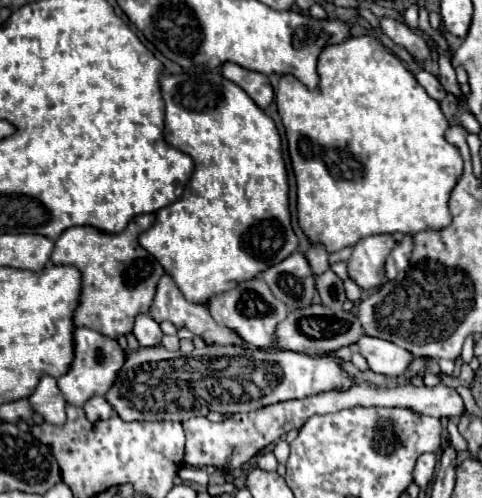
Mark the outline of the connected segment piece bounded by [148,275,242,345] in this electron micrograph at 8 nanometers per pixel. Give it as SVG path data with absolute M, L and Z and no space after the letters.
M164 275L160 279L154 303L148 313L158 323L170 321L176 327L186 327L194 335L202 337L206 343L220 343L220 345L242 343L242 339L236 337L236 333L232 333L230 329L220 329L220 325L212 321L212 315L208 313L206 305L186 301L170 275Z

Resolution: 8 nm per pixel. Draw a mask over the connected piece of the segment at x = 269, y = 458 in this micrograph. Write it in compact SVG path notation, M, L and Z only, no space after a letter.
M262 451L262 453L258 455L258 467L264 471L275 471L278 467L278 461L276 461L274 453Z

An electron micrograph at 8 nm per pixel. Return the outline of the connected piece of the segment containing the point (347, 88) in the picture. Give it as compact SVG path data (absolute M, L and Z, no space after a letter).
M362 35L362 37L348 37L346 41L338 45L330 45L320 53L318 59L318 75L320 83L316 89L306 89L300 81L296 81L292 75L284 75L278 83L276 91L276 105L278 105L278 115L284 123L286 129L286 139L288 139L288 153L292 161L292 169L296 175L296 211L298 211L298 225L308 237L312 245L322 245L328 253L340 251L348 245L354 245L362 237L368 235L378 235L378 233L418 233L424 229L444 229L450 225L452 217L448 211L448 197L452 187L462 175L462 157L454 145L450 145L444 139L444 133L448 129L448 119L442 115L438 101L434 101L422 85L414 79L414 75L402 65L402 61L390 53L376 37L372 35Z

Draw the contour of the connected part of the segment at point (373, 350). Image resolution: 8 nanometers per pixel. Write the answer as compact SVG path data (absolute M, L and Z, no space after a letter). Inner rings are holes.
M360 337L356 349L368 361L370 369L384 375L384 377L400 377L412 355L390 341L376 339L376 337Z

